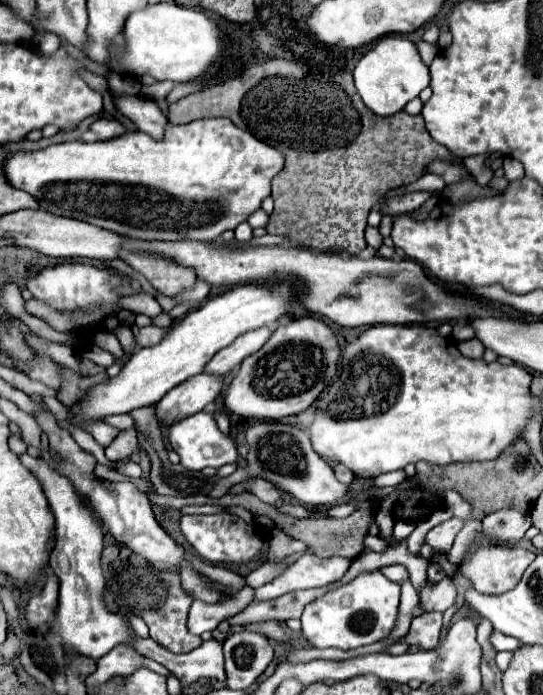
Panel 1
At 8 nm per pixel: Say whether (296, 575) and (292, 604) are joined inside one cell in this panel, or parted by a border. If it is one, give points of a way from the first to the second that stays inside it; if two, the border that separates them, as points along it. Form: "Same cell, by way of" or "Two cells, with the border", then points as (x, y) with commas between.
Two cells, with the border (254, 601), (260, 602), (265, 600), (272, 600), (273, 598), (283, 596), (283, 594), (288, 594), (299, 590), (325, 587), (337, 583)

